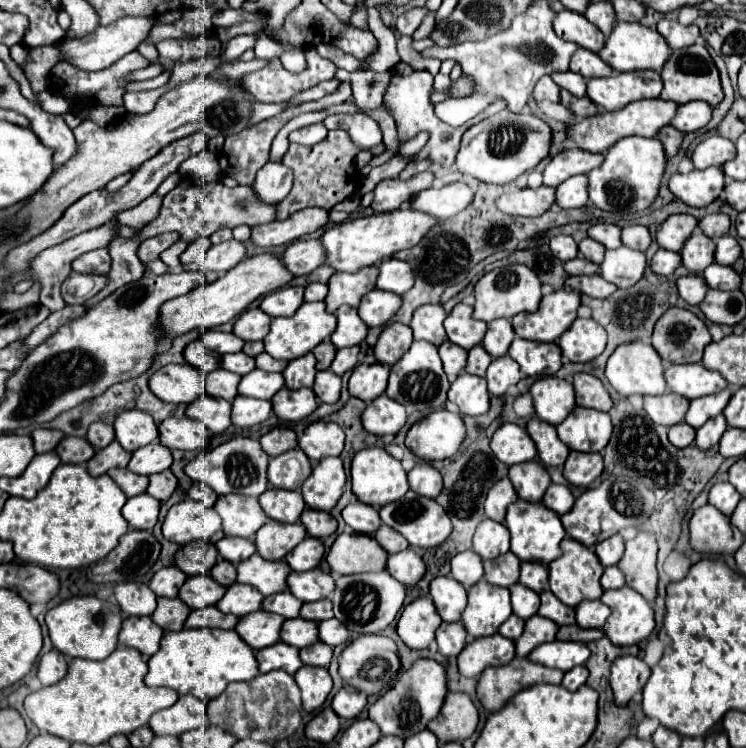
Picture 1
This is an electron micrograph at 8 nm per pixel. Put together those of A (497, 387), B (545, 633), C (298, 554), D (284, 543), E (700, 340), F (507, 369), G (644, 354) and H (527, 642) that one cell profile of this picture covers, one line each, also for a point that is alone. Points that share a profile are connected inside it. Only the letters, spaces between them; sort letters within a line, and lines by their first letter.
A F
B H
C
D
E
G

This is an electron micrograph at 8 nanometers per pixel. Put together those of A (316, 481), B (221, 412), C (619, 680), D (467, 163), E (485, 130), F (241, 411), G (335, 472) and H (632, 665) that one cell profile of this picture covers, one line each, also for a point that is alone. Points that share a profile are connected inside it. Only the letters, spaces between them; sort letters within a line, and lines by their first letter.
A G
B
C H
D E
F

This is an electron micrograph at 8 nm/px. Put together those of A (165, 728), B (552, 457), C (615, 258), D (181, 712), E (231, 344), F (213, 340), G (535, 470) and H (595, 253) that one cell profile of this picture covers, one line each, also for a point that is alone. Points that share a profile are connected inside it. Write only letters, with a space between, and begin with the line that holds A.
A D
B
C
E F
G
H

